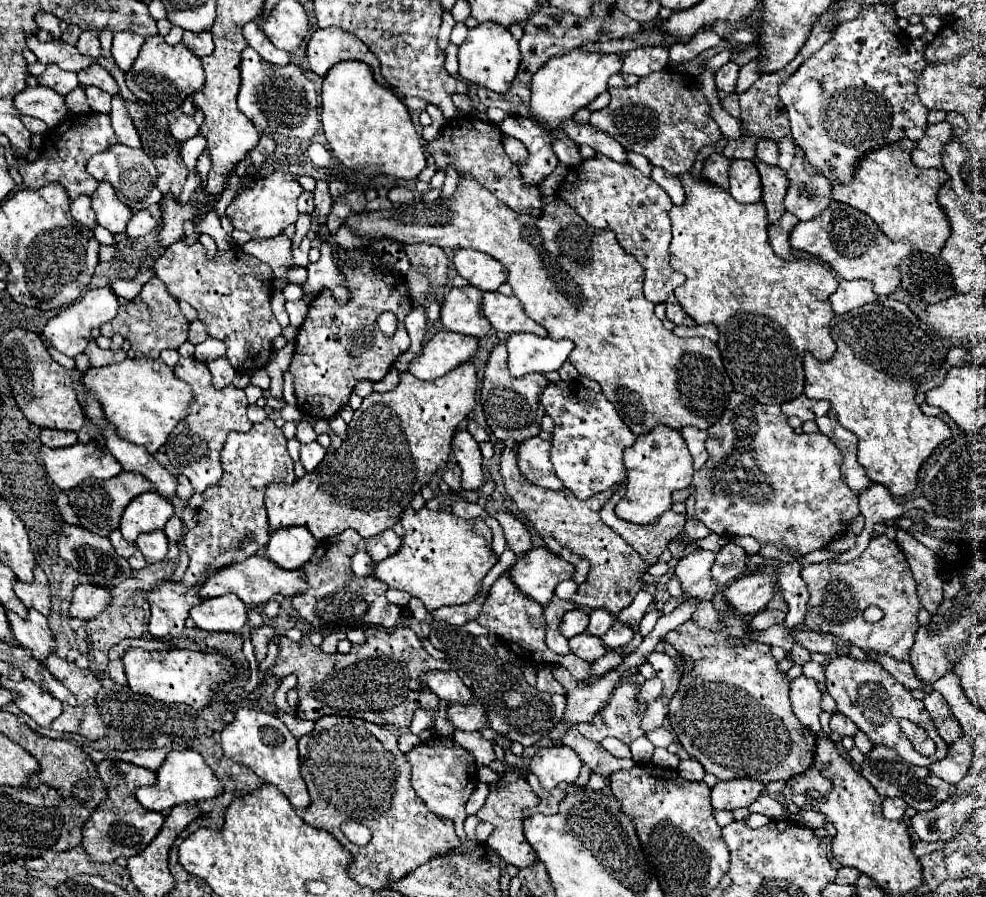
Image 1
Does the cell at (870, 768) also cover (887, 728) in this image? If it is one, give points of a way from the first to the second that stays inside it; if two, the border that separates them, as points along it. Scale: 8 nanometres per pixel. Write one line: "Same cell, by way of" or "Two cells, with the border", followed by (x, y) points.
Two cells, with the border (874, 748), (878, 746), (890, 747), (892, 750), (895, 750), (905, 761), (908, 761), (913, 765), (925, 766), (929, 768)

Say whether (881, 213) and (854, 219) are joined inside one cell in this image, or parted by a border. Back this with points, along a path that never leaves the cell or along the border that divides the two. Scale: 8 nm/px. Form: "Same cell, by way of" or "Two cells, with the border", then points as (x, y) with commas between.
Two cells, with the border (835, 200), (851, 205), (851, 207), (855, 207), (855, 209), (859, 209), (859, 211), (869, 215), (880, 227), (880, 230), (891, 239)

